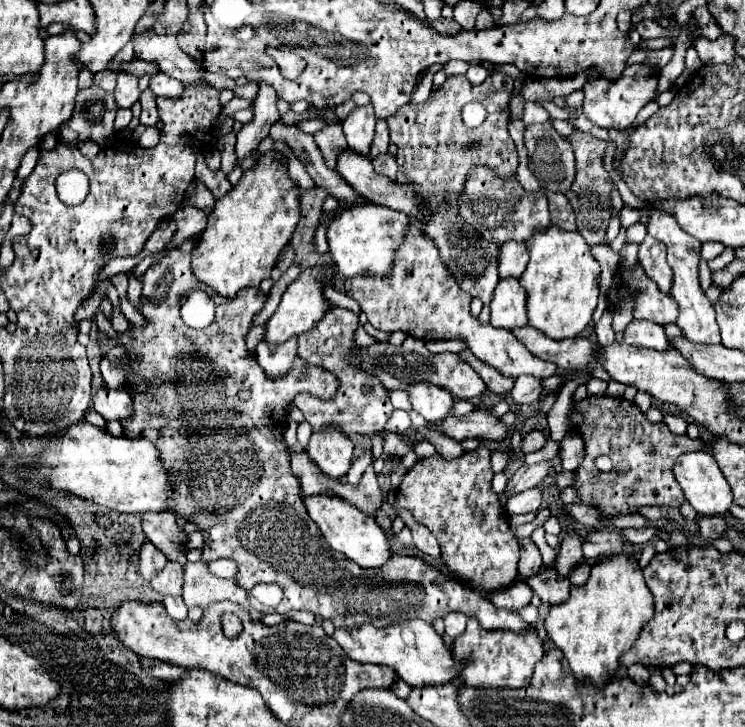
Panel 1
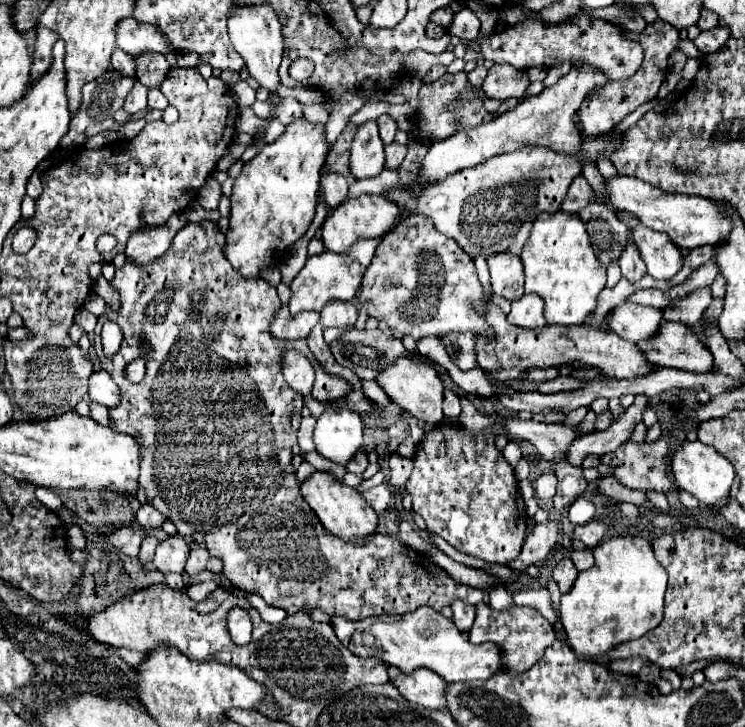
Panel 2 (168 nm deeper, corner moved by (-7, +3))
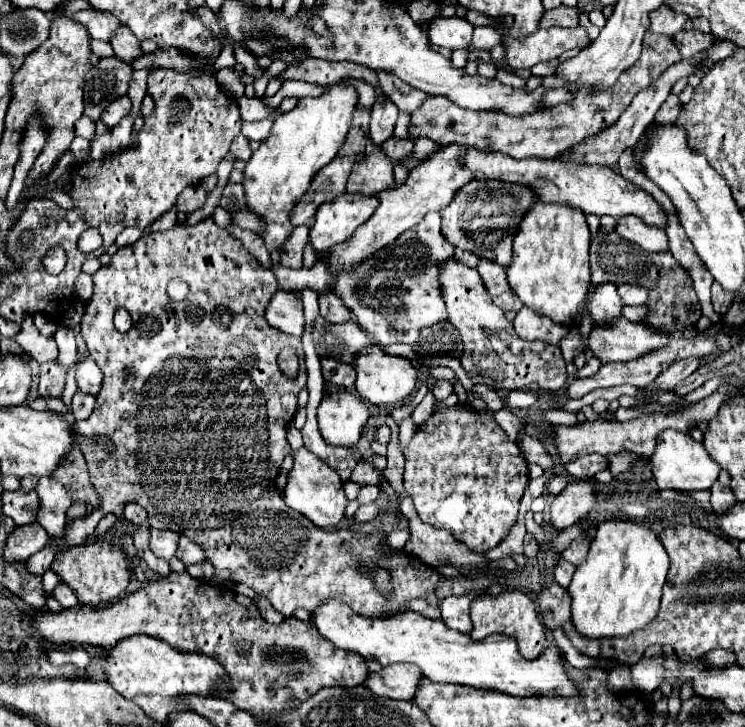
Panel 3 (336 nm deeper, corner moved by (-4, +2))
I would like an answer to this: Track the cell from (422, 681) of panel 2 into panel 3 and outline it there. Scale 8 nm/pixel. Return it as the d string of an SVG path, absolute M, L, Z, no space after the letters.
M400 663L400 665L382 667L380 671L370 673L370 677L364 685L368 685L368 689L376 695L412 701L422 677L424 675L420 673L420 669L416 669L416 665Z

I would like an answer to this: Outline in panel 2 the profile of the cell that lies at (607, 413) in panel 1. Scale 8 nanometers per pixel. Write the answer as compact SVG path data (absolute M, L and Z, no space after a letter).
M661 436L653 444L621 444L611 456L603 456L603 464L613 464L615 472L613 476L619 478L621 484L637 490L659 490L659 492L669 492L673 490L673 484L669 480L667 468L669 468L669 454L671 454L671 438Z

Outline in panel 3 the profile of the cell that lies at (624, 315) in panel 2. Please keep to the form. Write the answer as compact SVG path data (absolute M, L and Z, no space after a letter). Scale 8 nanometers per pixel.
M602 283L596 287L590 299L590 315L596 327L612 325L614 319L622 315L622 309L624 309L624 301L618 295L614 283Z

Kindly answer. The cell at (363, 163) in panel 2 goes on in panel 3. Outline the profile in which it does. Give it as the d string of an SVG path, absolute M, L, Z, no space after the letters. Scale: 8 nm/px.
M370 143L366 149L366 157L352 165L352 173L348 177L348 193L364 193L378 195L392 185L392 165L390 159L380 151L378 145Z

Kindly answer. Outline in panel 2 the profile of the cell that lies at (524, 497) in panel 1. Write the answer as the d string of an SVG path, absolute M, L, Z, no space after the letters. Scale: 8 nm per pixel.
M543 474L537 478L535 482L537 488L537 496L541 500L553 500L555 496L555 488L557 488L557 476L555 474Z

